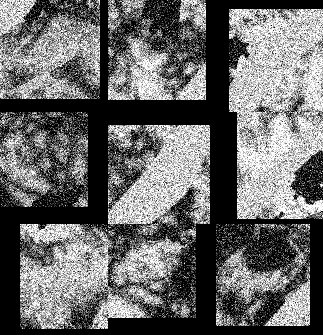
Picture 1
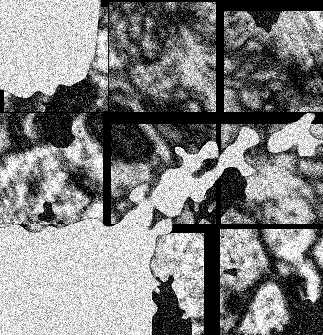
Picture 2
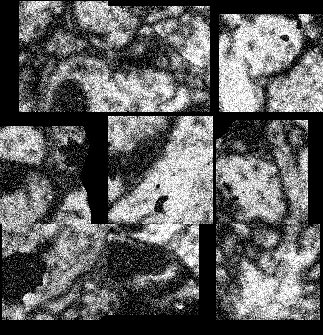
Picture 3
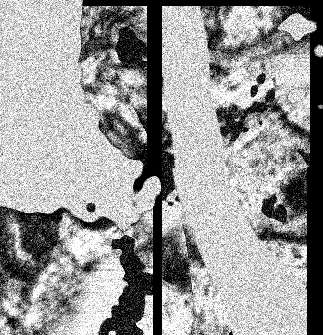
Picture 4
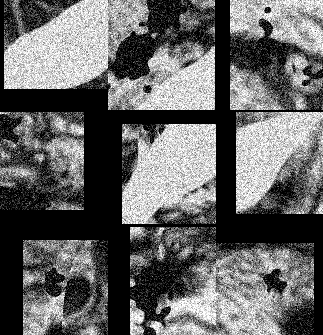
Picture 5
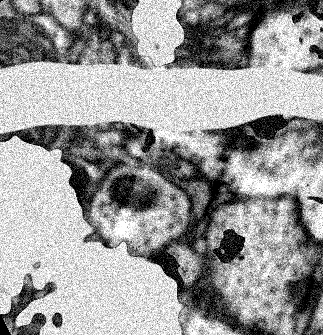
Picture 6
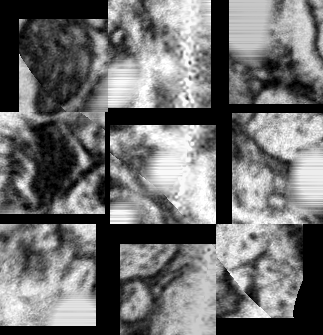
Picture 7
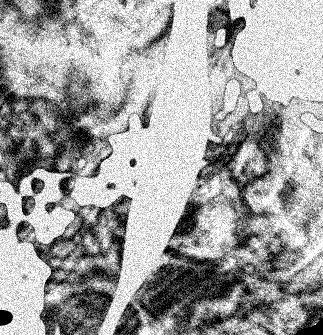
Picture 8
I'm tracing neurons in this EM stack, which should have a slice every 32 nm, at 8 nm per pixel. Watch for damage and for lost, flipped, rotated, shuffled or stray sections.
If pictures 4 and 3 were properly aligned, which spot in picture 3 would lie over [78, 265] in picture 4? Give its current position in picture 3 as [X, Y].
[185, 228]

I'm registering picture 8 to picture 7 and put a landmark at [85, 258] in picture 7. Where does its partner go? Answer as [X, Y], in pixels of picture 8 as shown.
[248, 203]

